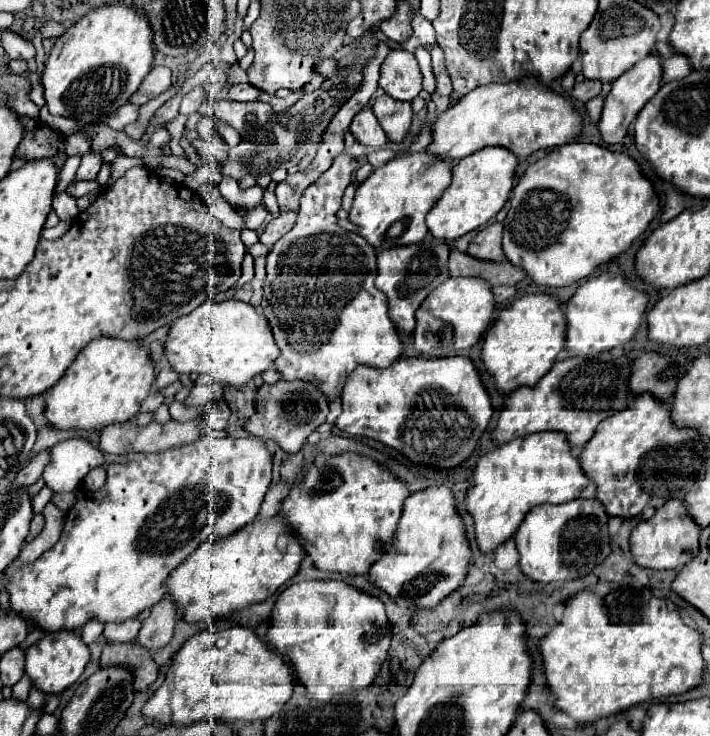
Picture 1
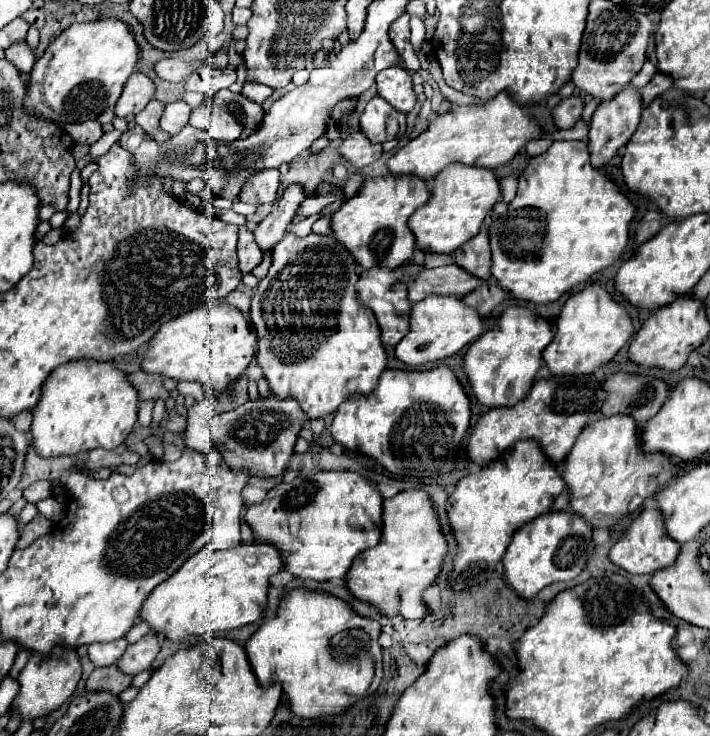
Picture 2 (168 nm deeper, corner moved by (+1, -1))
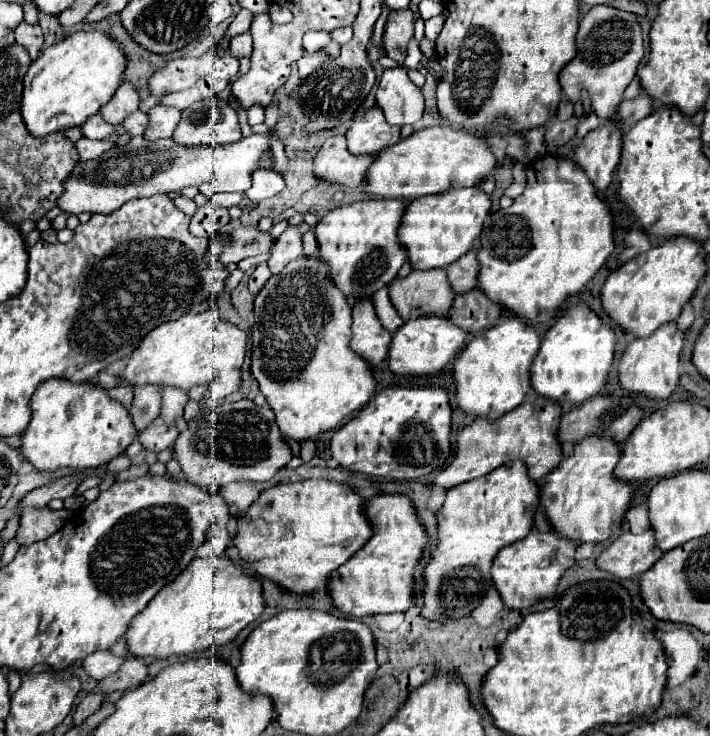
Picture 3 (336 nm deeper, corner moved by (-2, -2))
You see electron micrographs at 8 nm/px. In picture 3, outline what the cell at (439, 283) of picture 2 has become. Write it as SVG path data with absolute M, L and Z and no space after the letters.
M445 269L411 271L405 279L389 285L389 297L399 315L407 321L419 315L447 315L455 291L449 285Z

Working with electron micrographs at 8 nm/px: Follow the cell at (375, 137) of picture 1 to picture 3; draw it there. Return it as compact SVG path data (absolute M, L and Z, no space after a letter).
M345 135L329 137L315 157L313 173L329 183L339 183L341 187L357 187L375 161L375 155L353 155L347 149Z

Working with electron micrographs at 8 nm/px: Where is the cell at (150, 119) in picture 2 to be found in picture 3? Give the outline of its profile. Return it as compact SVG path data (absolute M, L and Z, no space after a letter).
M135 111L133 115L129 115L129 119L123 121L123 129L127 133L131 133L133 137L135 135L143 135L145 129L147 129L147 125L149 125L149 115L143 113L143 111Z

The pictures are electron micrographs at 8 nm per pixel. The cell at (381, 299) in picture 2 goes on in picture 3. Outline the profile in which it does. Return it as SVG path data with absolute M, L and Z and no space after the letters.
M371 297L357 299L353 307L353 339L351 349L365 357L373 367L389 353L391 333L381 325Z

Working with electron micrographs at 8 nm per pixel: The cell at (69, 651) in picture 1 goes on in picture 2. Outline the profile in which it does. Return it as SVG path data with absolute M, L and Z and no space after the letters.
M54 648L52 656L48 656L48 658L32 654L32 658L28 660L28 664L24 666L24 670L18 676L20 690L18 690L16 698L12 700L10 708L20 712L22 720L34 720L34 718L48 716L54 710L58 710L74 694L74 690L80 682L80 674L82 674L82 666L80 666L78 654L74 650Z

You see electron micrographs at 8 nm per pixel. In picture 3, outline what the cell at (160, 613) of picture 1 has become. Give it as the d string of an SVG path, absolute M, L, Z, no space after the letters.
M127 657L117 673L113 673L111 677L97 683L95 691L113 693L113 691L121 691L121 689L133 689L133 687L139 687L145 679L147 679L145 659L143 657L139 657L139 659Z

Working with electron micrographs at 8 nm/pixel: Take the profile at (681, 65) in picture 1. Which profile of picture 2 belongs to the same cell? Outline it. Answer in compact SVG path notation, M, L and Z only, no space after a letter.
M658 72L658 74L656 74L656 76L642 88L642 92L640 92L640 96L642 96L642 104L648 106L654 98L658 98L660 94L664 94L670 86L672 86L672 78L666 76L666 74L662 74L662 72Z

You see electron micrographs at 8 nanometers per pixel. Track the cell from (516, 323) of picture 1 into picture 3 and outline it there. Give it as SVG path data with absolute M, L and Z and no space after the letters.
M507 319L481 337L475 337L465 345L461 355L455 361L453 375L457 385L457 405L477 417L497 419L507 411L523 403L527 391L531 389L531 363L539 351L541 339L533 325L527 325L521 319Z

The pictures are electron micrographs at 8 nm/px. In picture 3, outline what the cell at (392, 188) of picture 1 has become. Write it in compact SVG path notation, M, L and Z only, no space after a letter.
M365 199L339 205L319 219L315 227L321 247L317 257L329 263L333 281L345 291L351 305L355 299L371 297L379 287L391 283L407 261L407 251L397 237L405 207L407 201L401 199Z

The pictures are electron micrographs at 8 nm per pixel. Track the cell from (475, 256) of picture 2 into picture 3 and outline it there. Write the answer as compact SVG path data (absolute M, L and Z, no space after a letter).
M471 249L461 259L457 259L455 263L451 263L447 267L447 275L449 275L449 283L453 285L453 289L457 293L469 291L469 289L477 287L477 279L479 279L477 249Z

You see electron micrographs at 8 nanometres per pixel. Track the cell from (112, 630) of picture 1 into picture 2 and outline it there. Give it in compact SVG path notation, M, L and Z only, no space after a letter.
M120 638L120 640L114 640L114 642L108 642L108 644L90 644L88 646L88 658L90 662L96 666L96 668L102 668L102 666L112 666L118 662L118 658L124 654L126 650L126 640Z

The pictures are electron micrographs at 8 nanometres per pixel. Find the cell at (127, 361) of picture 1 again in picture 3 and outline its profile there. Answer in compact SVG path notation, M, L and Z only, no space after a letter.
M47 379L31 399L31 421L23 433L21 453L39 471L63 467L93 469L121 455L137 437L129 411L109 397L107 389L95 383L73 383L69 379Z

